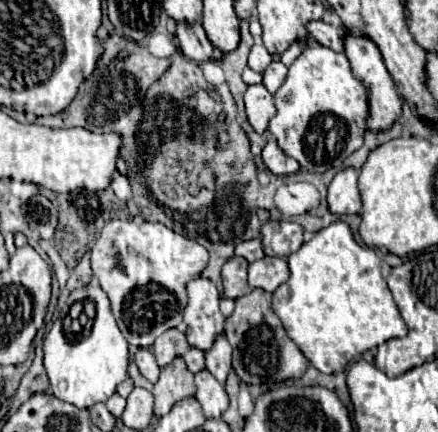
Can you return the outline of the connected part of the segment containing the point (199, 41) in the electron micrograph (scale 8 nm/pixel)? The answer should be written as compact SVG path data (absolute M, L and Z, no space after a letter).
M178 23L176 37L178 37L184 57L194 59L194 61L212 59L214 49L212 49L212 43L208 41L206 31L200 23Z

